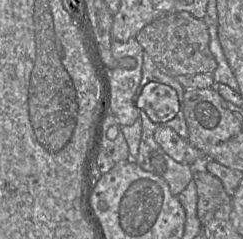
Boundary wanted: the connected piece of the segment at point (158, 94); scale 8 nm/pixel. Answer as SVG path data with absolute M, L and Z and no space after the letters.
M159 82L147 83L141 92L136 94L136 107L145 111L154 123L163 123L173 119L179 111L179 99L176 91L166 84Z

